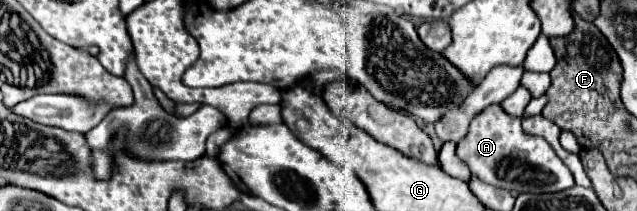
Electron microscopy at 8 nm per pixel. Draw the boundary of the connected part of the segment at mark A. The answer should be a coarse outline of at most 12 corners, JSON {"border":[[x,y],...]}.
{"border":[[501,105],[483,109],[457,143],[481,181],[555,193],[573,175],[543,137]]}

